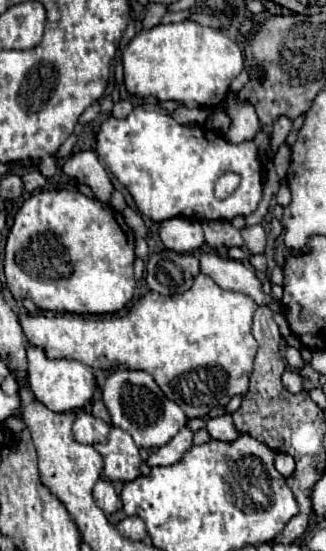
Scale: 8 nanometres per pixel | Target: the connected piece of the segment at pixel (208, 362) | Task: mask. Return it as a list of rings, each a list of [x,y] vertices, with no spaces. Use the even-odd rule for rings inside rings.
[[[198,275],[194,279],[194,285],[174,297],[162,297],[156,291],[140,297],[136,305],[130,309],[124,317],[78,317],[78,315],[18,315],[18,321],[22,325],[22,331],[28,339],[28,343],[34,343],[34,347],[42,347],[50,359],[76,359],[80,363],[86,363],[92,369],[142,369],[148,371],[156,383],[162,387],[164,395],[172,399],[176,405],[180,405],[188,419],[204,417],[214,407],[224,407],[230,403],[234,395],[246,395],[248,391],[248,379],[254,365],[256,355],[256,339],[250,333],[252,327],[252,315],[258,305],[242,293],[220,289],[210,277]]]

